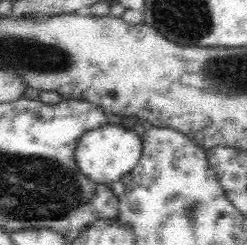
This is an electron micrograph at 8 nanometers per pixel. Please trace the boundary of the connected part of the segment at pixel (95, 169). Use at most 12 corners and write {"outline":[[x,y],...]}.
{"outline":[[121,125],[86,132],[75,165],[110,185],[131,173],[142,137]]}

